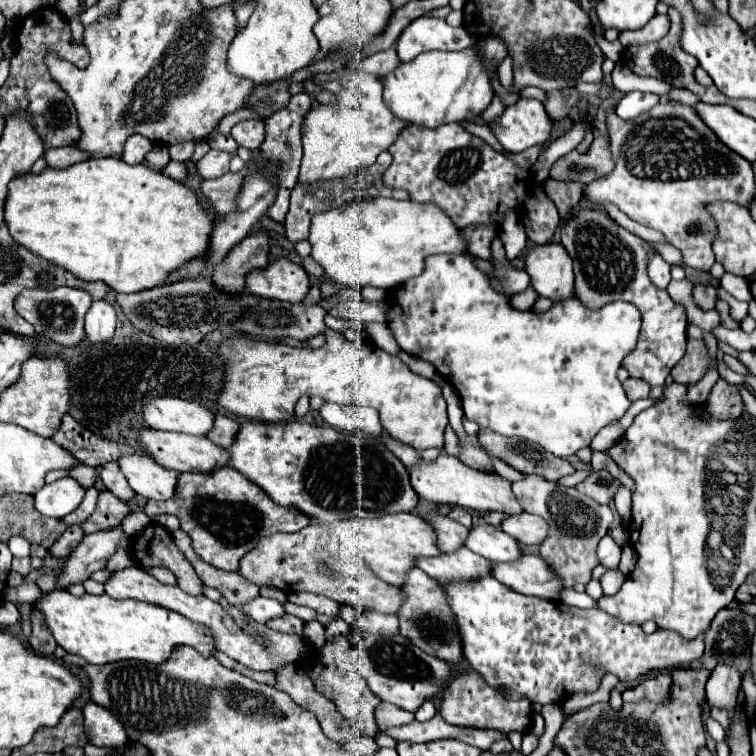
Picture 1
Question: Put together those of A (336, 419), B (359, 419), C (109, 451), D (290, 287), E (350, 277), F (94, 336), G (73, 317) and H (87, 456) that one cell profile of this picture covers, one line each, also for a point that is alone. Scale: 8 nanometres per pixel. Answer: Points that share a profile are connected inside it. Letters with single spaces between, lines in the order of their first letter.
A B
C H
D
E
F
G

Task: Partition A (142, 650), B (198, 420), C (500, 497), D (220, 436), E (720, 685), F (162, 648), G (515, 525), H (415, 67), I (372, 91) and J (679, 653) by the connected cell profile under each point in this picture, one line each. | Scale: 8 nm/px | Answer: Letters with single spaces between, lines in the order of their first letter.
A F
B
C
D
E
G
H
I
J

